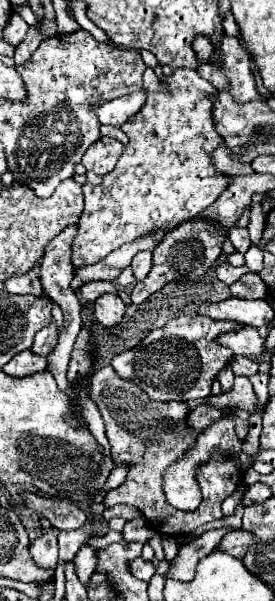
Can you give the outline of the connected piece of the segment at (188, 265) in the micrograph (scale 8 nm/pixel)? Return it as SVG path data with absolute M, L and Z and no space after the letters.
M193 220L193 222L185 222L179 224L177 228L173 228L171 232L167 232L167 236L163 238L163 242L153 250L153 268L147 274L145 280L141 280L133 292L131 292L131 304L141 304L145 302L153 292L161 290L167 282L173 282L177 278L189 278L195 280L199 276L203 276L219 258L221 254L221 246L223 240L227 238L229 230L225 230L223 226L209 222L209 220Z

